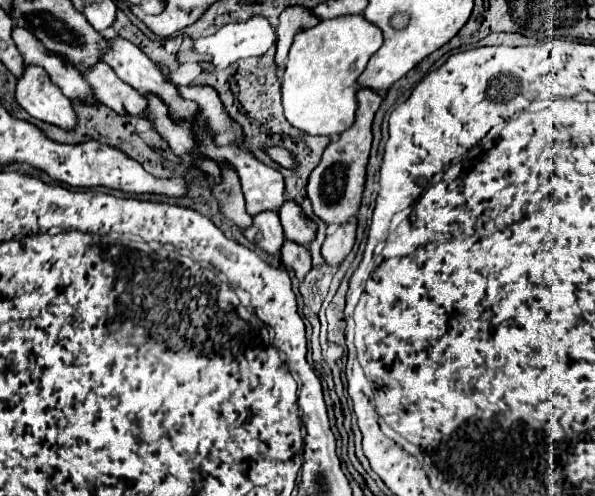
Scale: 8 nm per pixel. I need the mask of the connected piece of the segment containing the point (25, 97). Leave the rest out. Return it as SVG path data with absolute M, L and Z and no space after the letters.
M24 65L22 77L16 81L16 101L34 119L58 125L62 129L72 129L76 125L70 99L60 91L60 87L52 85L44 69L36 65Z

